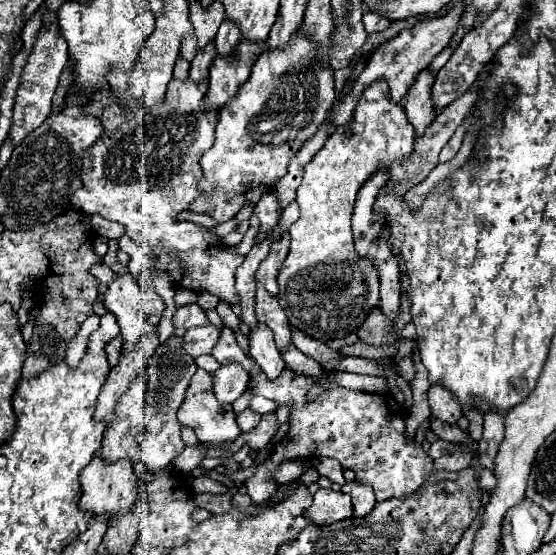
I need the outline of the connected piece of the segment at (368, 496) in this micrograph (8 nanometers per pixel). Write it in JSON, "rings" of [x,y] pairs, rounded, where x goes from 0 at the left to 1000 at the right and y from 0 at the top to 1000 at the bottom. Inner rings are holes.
{"rings":[[[633,867],[633,870],[622,870],[622,874],[615,877],[615,885],[633,895],[637,928],[640,928],[640,932],[655,932],[655,928],[665,924],[669,914],[676,910],[673,881],[669,881],[665,874],[651,874],[651,870],[644,870],[644,867]]]}

